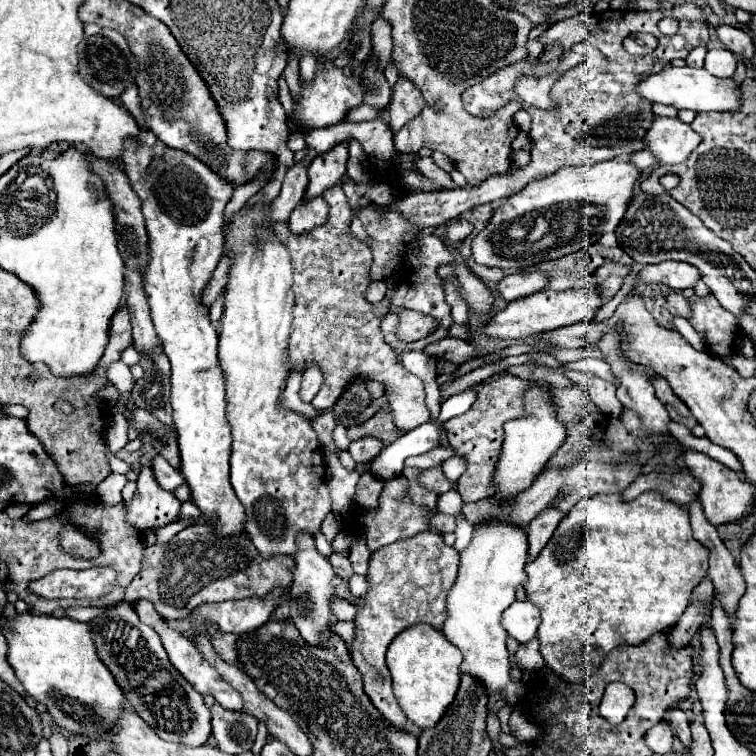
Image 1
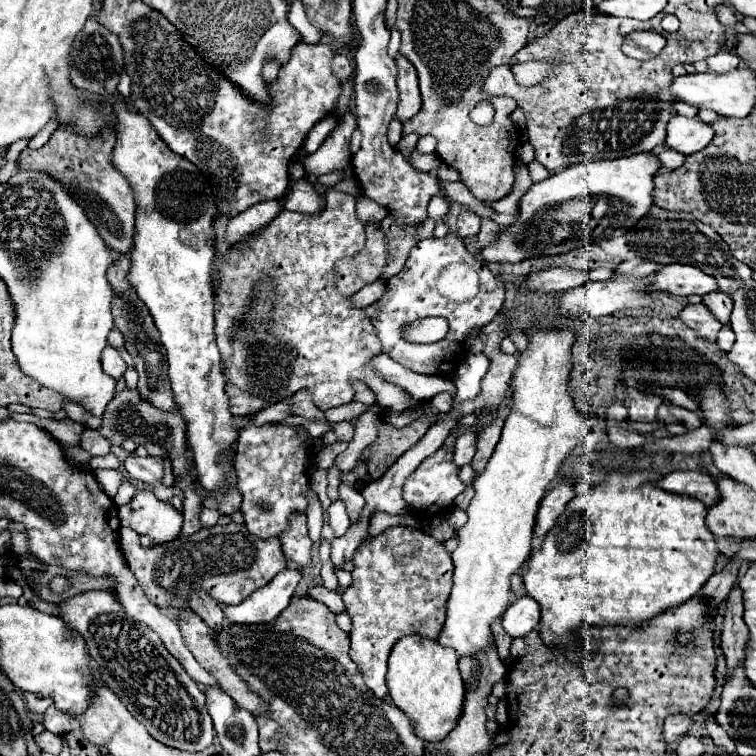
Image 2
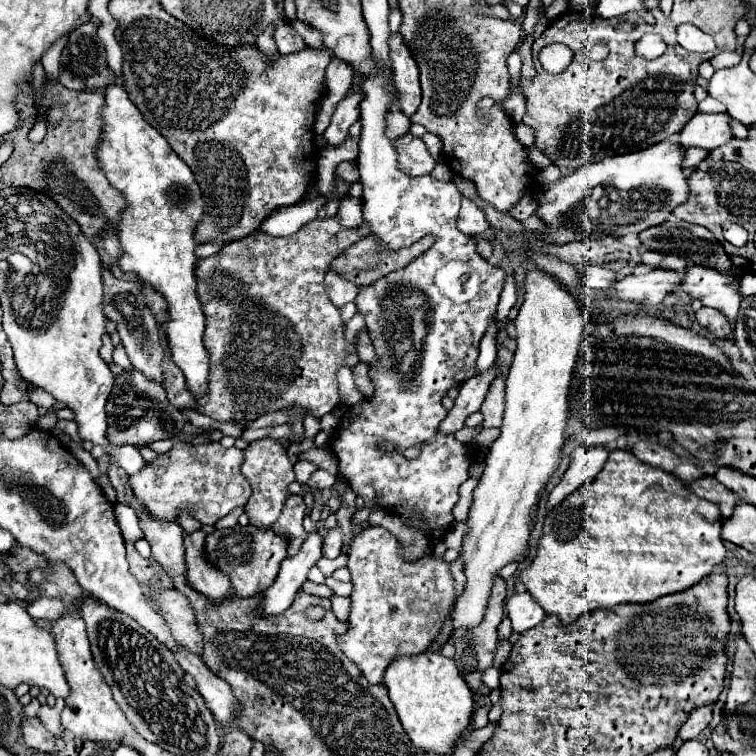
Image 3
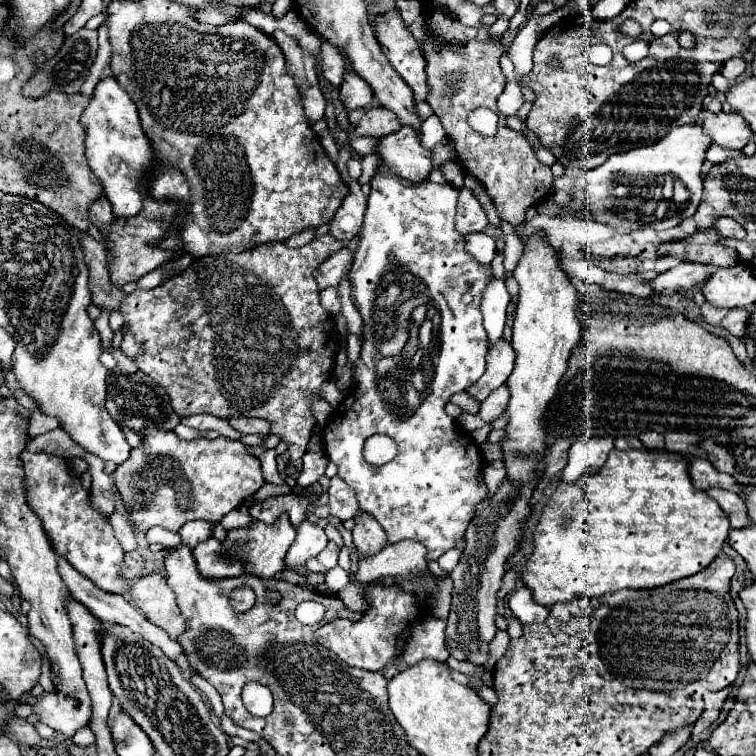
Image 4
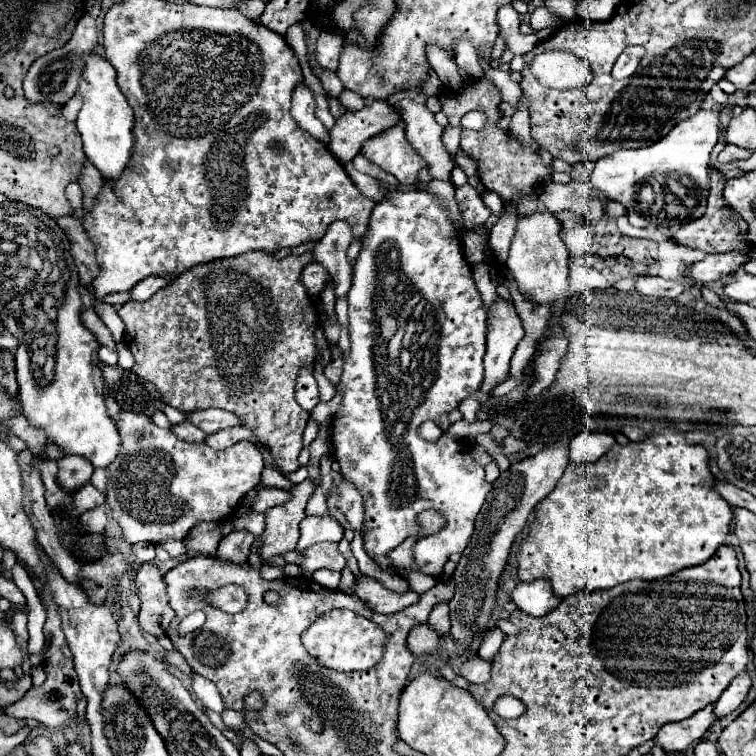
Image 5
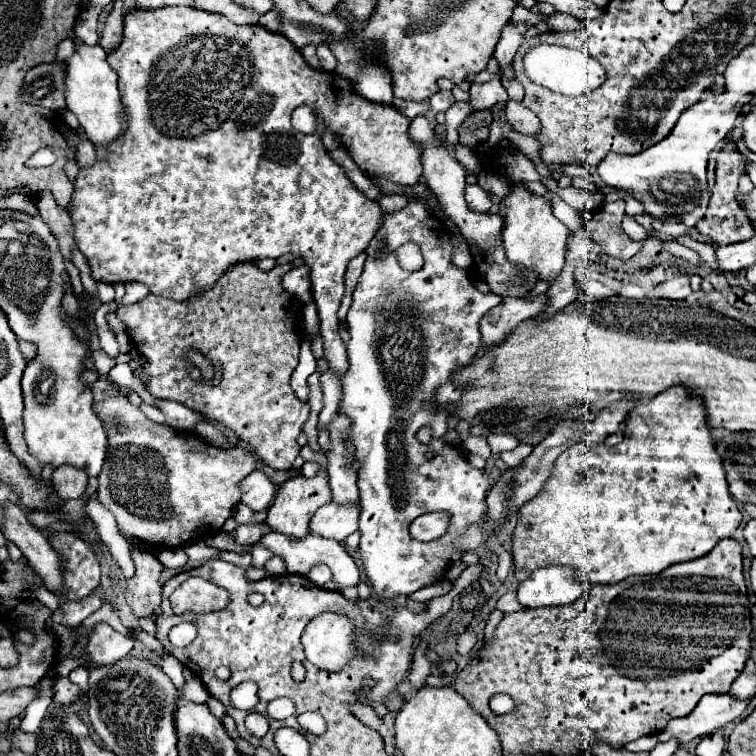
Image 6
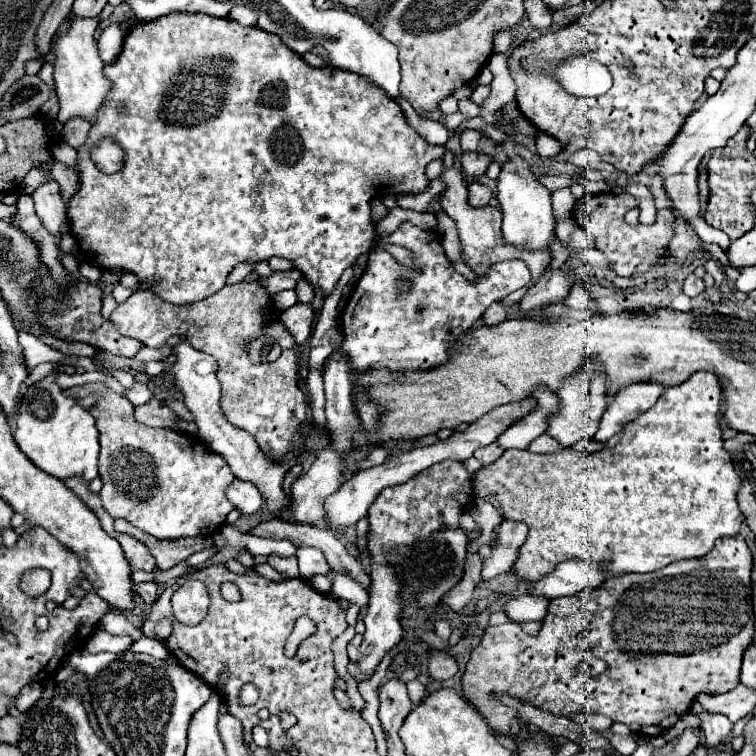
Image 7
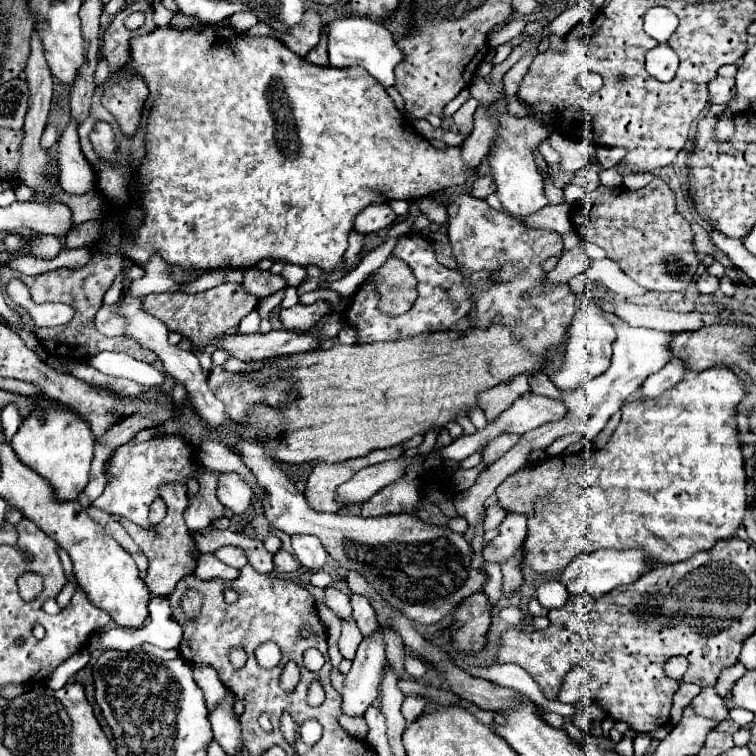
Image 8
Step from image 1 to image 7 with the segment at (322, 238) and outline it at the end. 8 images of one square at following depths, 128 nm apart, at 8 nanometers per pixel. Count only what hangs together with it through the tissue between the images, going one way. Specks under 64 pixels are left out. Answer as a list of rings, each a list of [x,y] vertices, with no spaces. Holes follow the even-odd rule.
[[[258,280],[224,286],[220,292],[186,306],[168,304],[154,292],[144,290],[118,304],[110,314],[110,322],[122,336],[132,336],[150,348],[162,348],[170,336],[180,336],[196,350],[212,354],[218,364],[218,380],[222,384],[220,404],[226,418],[234,426],[248,430],[268,456],[282,460],[292,450],[308,418],[306,396],[298,388],[298,358],[294,350],[282,350],[276,362],[252,364],[248,352],[242,350],[248,342],[258,338],[272,320],[270,302],[268,292],[264,292]]]

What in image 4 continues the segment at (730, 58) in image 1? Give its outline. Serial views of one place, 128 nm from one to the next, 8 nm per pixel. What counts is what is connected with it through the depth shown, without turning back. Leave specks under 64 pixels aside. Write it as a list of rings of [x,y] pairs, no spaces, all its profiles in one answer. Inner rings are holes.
[[[732,58],[732,60],[728,60],[728,62],[722,66],[720,72],[722,72],[722,76],[726,76],[728,80],[738,80],[740,76],[744,76],[746,68],[748,68],[748,64],[746,64],[744,58]]]

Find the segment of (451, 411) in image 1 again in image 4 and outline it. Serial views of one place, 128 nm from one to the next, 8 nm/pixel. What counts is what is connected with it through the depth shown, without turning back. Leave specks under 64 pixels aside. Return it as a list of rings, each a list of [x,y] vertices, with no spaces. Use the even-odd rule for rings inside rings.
[[[492,278],[484,290],[484,298],[480,304],[484,316],[484,328],[488,332],[490,344],[502,336],[508,304],[510,304],[510,294],[506,290],[504,280]]]

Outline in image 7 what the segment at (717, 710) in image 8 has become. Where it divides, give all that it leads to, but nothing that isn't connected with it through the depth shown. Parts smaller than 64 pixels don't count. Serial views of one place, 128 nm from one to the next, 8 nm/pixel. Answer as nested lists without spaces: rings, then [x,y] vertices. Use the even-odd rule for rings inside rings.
[[[698,700],[692,702],[692,712],[700,712],[700,728],[704,730],[704,736],[706,736],[706,748],[710,750],[718,748],[724,742],[724,738],[730,734],[732,722],[726,716],[704,712]]]

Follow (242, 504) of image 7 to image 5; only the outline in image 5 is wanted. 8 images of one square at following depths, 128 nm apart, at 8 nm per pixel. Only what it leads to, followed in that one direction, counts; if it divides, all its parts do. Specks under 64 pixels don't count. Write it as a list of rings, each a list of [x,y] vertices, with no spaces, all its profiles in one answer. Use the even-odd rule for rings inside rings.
[[[258,486],[256,488],[256,498],[252,502],[252,510],[254,512],[266,512],[268,508],[274,508],[276,504],[284,504],[288,498],[290,496],[284,490],[270,488],[270,486]]]

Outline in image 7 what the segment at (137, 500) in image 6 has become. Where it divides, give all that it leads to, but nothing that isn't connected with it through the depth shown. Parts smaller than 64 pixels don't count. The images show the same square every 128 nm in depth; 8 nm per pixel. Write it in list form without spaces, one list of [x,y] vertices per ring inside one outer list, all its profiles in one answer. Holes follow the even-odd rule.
[[[100,382],[66,388],[64,396],[74,398],[96,420],[100,432],[98,470],[104,482],[100,500],[112,518],[124,518],[158,540],[210,536],[226,524],[226,516],[234,508],[226,500],[226,488],[234,476],[226,460],[210,452],[202,440],[138,424],[130,402]]]

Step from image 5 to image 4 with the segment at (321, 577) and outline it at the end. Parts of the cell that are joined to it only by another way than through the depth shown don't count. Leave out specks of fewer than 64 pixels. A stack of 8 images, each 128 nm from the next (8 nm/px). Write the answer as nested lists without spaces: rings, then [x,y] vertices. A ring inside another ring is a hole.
[[[336,566],[324,574],[324,586],[328,586],[332,592],[342,590],[346,586],[346,582],[348,582],[348,572],[342,570],[340,566]]]

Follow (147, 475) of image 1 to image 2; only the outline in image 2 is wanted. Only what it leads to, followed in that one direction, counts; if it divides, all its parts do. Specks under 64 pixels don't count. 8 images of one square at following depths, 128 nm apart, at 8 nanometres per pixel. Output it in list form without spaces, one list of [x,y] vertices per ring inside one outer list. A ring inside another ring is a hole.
[[[148,490],[138,492],[128,506],[120,506],[118,516],[122,526],[150,536],[152,544],[166,544],[182,530],[182,514]]]

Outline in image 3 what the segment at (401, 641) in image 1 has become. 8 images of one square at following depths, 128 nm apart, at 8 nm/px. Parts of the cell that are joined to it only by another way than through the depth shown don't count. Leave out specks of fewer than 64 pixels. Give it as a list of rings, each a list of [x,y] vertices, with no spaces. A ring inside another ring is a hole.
[[[422,652],[394,660],[384,674],[384,684],[404,732],[412,744],[424,752],[450,754],[472,724],[472,714],[476,710],[472,690],[458,674],[456,662],[440,652]]]

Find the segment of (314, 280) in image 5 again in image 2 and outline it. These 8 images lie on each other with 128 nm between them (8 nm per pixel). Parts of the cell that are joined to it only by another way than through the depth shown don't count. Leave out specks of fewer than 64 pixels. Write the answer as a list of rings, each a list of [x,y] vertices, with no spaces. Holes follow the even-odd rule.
[[[384,218],[380,222],[380,230],[386,238],[386,264],[382,268],[380,278],[388,280],[392,274],[398,274],[404,268],[404,262],[410,250],[424,238],[434,236],[434,220],[428,218],[420,226],[396,226],[392,218]]]

